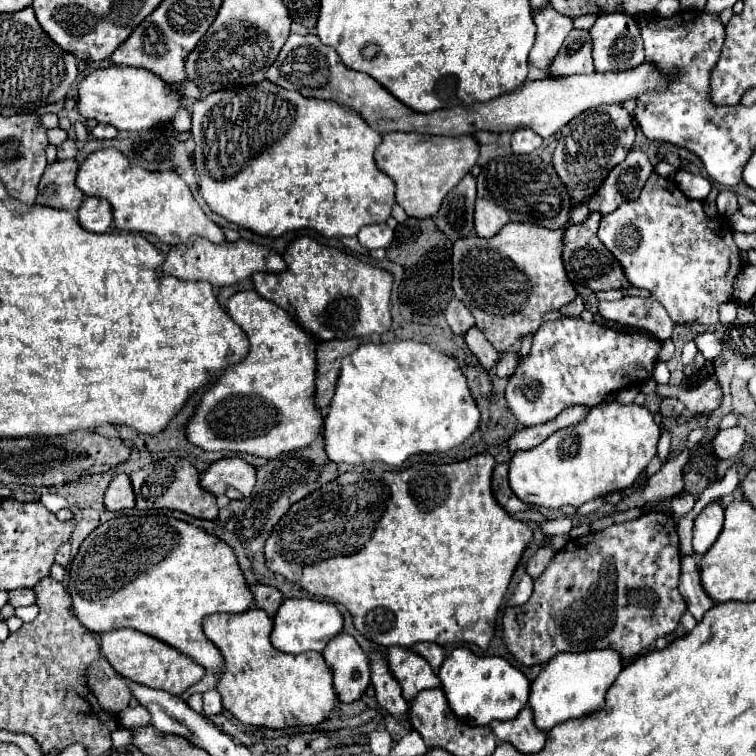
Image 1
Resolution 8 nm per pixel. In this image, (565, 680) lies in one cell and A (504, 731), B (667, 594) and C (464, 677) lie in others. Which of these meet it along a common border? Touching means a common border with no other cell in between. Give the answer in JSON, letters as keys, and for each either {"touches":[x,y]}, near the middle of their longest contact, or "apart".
{"A":{"touches":[533,720]},"B":{"touches":[584,651]},"C":{"touches":[528,692]}}

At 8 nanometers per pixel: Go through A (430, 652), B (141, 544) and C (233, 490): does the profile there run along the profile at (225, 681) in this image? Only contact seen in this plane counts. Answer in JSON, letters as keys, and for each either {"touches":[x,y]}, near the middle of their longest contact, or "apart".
{"A":"apart","B":{"touches":[212,641]},"C":"apart"}

